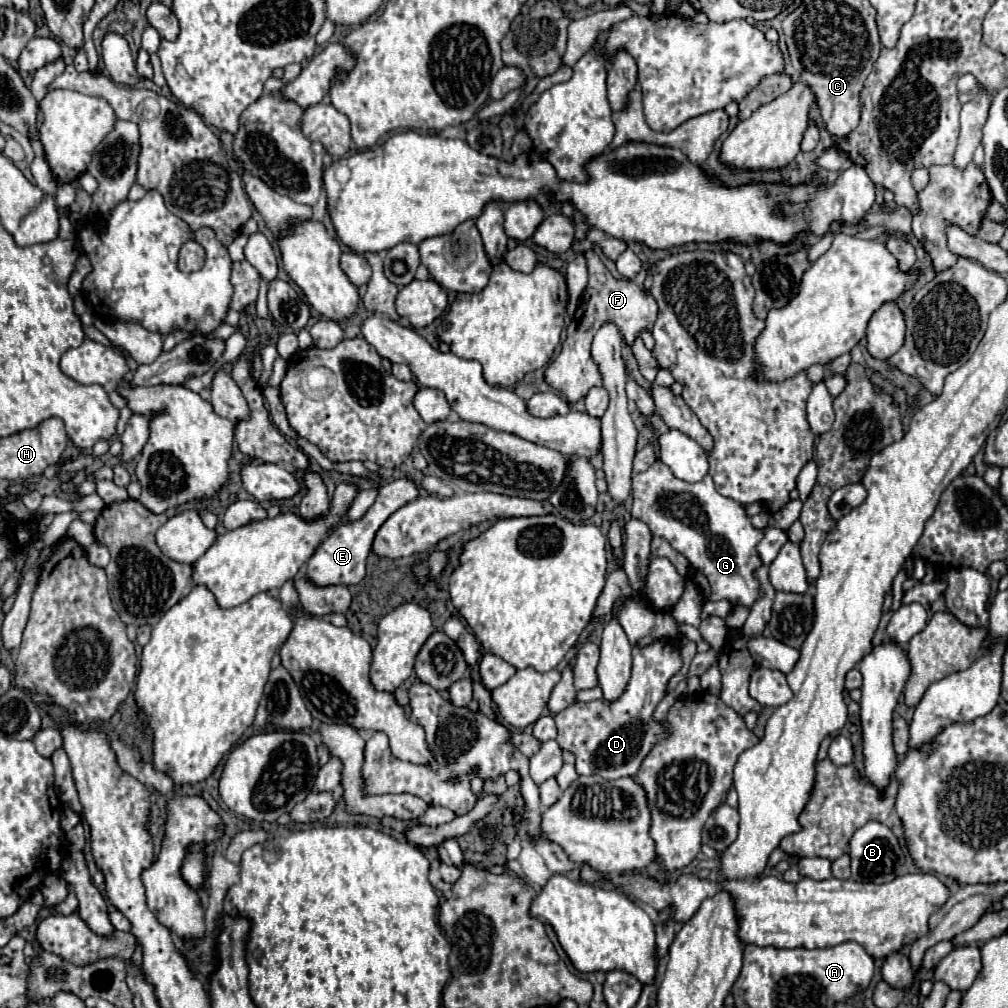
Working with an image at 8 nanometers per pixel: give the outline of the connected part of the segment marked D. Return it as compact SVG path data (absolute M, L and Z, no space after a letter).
M655 640L649 646L633 648L631 680L619 700L615 700L615 702L607 702L607 700L577 702L575 706L569 706L567 710L563 710L555 716L555 722L559 728L557 742L561 748L571 750L575 754L577 774L583 774L583 776L597 774L601 778L623 778L623 776L633 776L639 770L643 758L649 754L651 746L659 740L659 736L653 736L653 720L651 720L653 710L663 700L669 680L681 670L681 666L683 666L683 658L681 658L681 646L677 642Z

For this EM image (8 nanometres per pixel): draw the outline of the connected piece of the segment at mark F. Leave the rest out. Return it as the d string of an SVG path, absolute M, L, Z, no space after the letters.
M593 250L585 252L585 260L589 270L589 284L581 296L581 302L575 310L571 324L567 326L567 338L563 342L559 356L545 370L545 380L551 382L553 388L561 390L569 400L569 404L575 404L577 400L585 398L593 386L603 386L601 372L595 360L591 358L593 336L603 324L615 324L621 336L625 338L627 346L633 346L633 342L641 336L641 332L651 330L657 320L657 302L651 294L639 288L633 280L613 278L607 266L597 258Z

